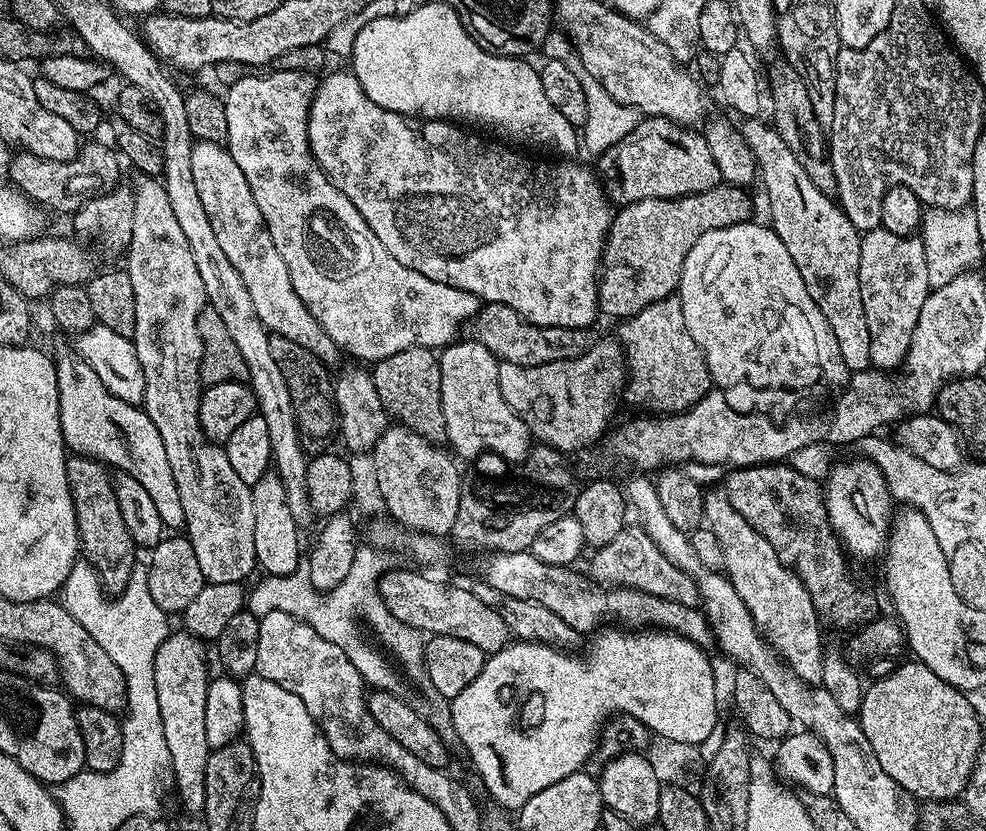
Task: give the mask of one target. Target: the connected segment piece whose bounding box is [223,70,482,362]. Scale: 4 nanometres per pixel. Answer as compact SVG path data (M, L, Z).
M268 71L272 72L266 73L265 76L249 74L243 76L238 82L227 85L228 96L223 97L226 126L228 127L226 147L228 153L234 158L234 162L238 162L242 174L246 174L246 182L250 182L250 194L254 194L254 202L258 202L258 210L262 210L264 222L268 225L270 234L274 238L274 246L278 246L278 254L282 254L282 262L286 262L286 266L290 270L290 278L298 298L302 298L306 310L310 310L310 314L320 323L322 330L326 330L326 334L330 334L330 338L337 348L343 350L347 355L349 352L350 355L357 356L360 360L375 362L382 358L390 358L390 354L398 354L407 348L430 348L433 350L447 348L461 335L460 327L464 323L465 327L480 311L482 301L472 292L458 290L454 286L446 286L446 282L434 282L430 278L426 278L426 274L418 274L418 270L410 270L410 266L402 266L402 262L398 262L398 258L394 258L394 254L390 254L390 250L386 250L386 246L382 246L382 242L378 242L378 234L374 234L374 230L370 230L366 218L362 218L362 214L358 214L358 206L354 206L354 202L350 202L350 198L346 198L346 194L342 194L340 188L333 186L331 178L320 169L318 162L312 156L308 145L308 110L312 107L312 96L316 92L318 83L317 77L311 72Z

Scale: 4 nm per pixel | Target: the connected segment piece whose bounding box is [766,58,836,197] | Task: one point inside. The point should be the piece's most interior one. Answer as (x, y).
(793, 118)

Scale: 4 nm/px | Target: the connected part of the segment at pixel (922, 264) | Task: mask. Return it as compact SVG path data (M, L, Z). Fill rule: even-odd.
M882 227L864 232L860 238L858 286L862 290L862 310L866 310L866 326L870 326L871 367L876 370L899 369L910 350L910 338L914 338L914 326L918 326L922 302L926 302L930 291L923 239L915 235L892 234L890 230Z

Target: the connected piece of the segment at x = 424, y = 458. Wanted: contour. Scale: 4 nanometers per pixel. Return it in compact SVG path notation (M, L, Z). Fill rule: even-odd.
M389 426L382 438L376 440L371 457L378 470L387 515L411 531L444 538L451 533L458 514L462 473L456 469L457 461L440 447L439 443L419 436L414 430Z

